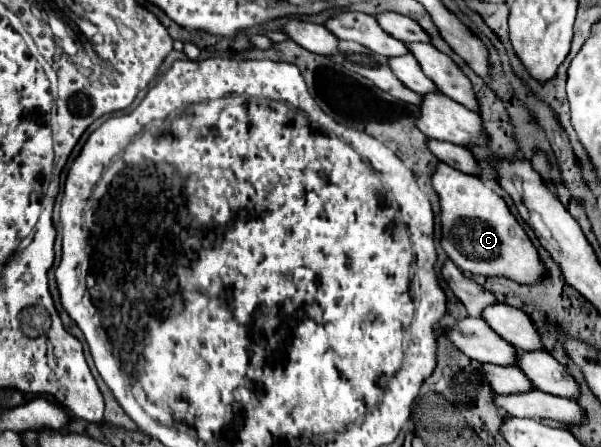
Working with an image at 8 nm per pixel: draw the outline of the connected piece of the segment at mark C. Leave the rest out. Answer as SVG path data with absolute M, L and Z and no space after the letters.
M441 162L433 174L433 188L441 198L441 246L445 248L447 256L453 260L457 268L485 278L503 276L517 284L527 284L527 286L545 282L545 262L541 260L535 244L529 240L527 232L513 216L507 202L499 194L495 194L489 186L485 186L481 178L473 174L465 174Z

